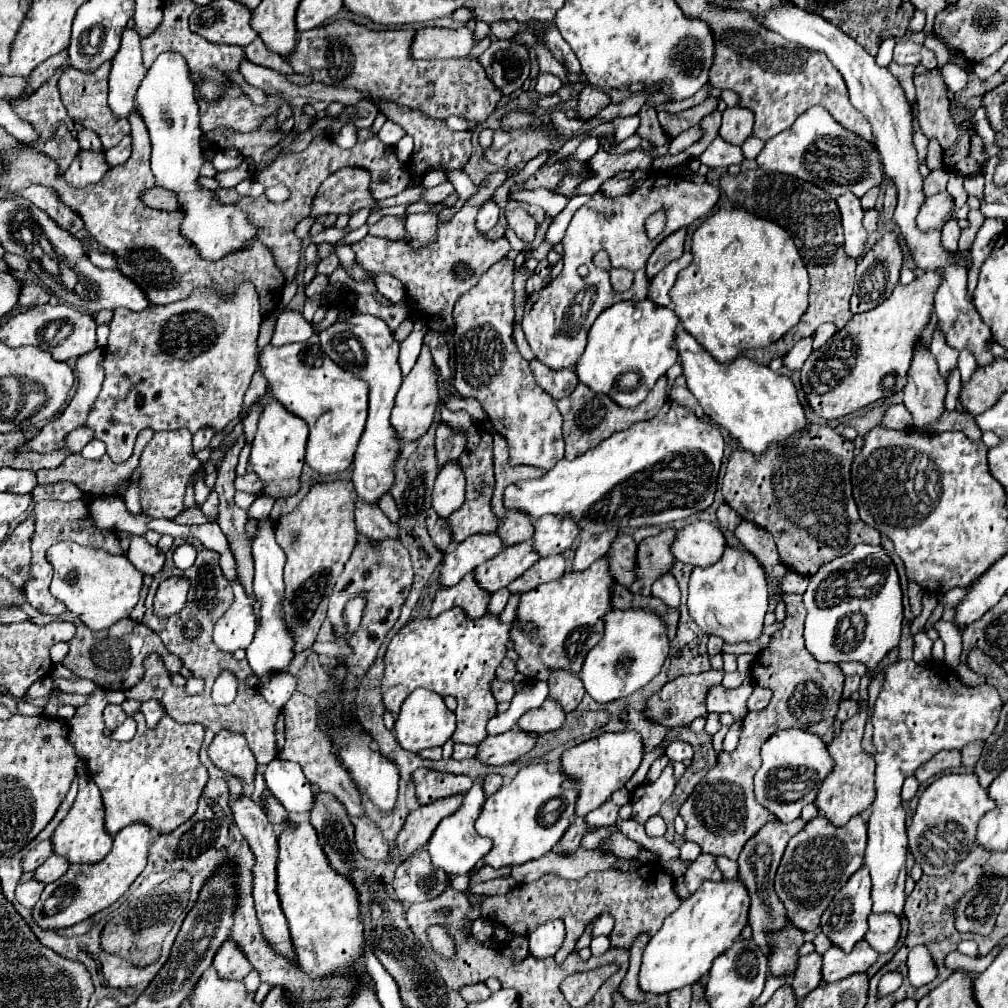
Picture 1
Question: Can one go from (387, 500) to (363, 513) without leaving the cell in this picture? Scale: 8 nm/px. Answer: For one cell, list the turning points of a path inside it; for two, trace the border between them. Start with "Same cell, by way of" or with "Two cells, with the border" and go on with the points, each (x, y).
Two cells, with the border (377, 504), (380, 507), (380, 510), (384, 512), (384, 514), (388, 517), (388, 520), (398, 523)

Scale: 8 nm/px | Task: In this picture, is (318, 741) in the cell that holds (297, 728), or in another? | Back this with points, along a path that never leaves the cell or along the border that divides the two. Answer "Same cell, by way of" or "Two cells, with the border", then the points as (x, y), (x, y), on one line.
Same cell, by way of (308, 736)

